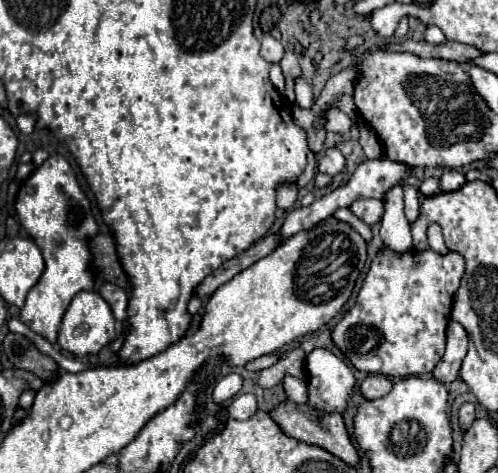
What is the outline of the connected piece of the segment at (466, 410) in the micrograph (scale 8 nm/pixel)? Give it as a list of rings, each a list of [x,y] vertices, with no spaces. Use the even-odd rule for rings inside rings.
[[[466,402],[466,404],[462,404],[462,408],[460,408],[460,426],[462,426],[462,430],[466,430],[472,422],[474,422],[474,404],[470,404],[470,402]]]

